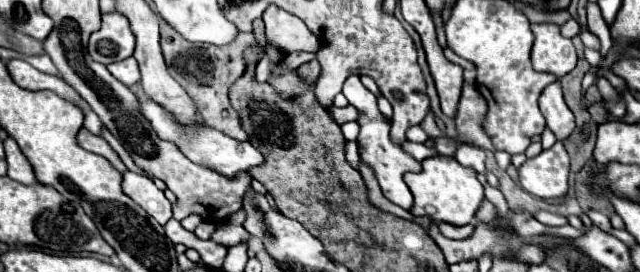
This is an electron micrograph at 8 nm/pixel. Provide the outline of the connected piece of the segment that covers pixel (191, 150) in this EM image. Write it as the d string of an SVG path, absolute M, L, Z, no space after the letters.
M144 101L140 103L142 107L142 113L144 117L152 123L152 129L162 137L162 139L168 139L168 141L174 141L182 153L198 163L198 165L204 165L204 167L210 167L210 169L216 169L228 177L236 177L238 173L248 173L252 167L256 165L262 165L264 163L264 155L252 147L252 143L242 143L242 141L236 141L232 137L226 137L224 133L218 133L216 129L210 129L208 125L204 125L204 129L192 129L192 127L184 127L176 121L172 121L172 117L166 113L166 109L160 109L158 103L154 101Z

